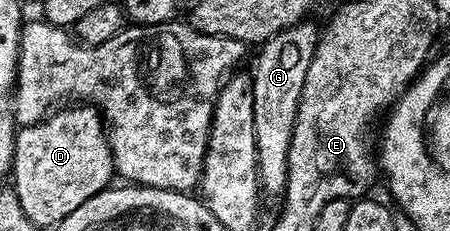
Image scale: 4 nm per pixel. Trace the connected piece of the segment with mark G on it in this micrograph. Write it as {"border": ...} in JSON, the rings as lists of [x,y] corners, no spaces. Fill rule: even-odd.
{"border":[[[306,19],[299,25],[292,25],[276,33],[260,46],[257,62],[251,68],[251,92],[255,107],[255,139],[257,140],[257,179],[262,194],[269,197],[284,198],[287,187],[287,159],[289,144],[293,138],[293,128],[297,122],[297,108],[301,102],[303,83],[307,79],[307,67],[311,67],[311,59],[317,50],[319,29],[312,25],[312,20]]]}

